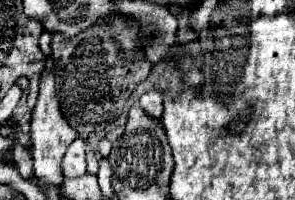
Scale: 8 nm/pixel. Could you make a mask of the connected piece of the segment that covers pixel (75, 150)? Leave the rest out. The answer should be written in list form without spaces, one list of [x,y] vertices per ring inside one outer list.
[[[75,139],[65,157],[63,157],[63,175],[65,177],[81,177],[87,173],[87,161],[85,161],[85,141]]]

